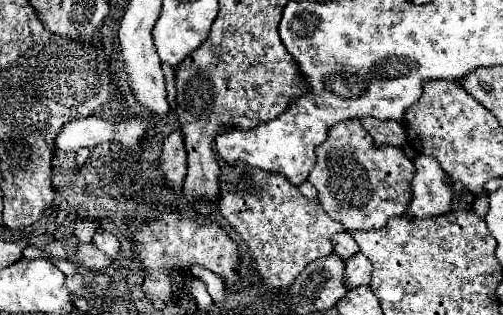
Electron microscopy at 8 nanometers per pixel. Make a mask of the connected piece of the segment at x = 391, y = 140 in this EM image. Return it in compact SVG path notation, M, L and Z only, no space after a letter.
M361 118L359 122L375 138L377 144L393 144L393 146L403 146L405 144L405 128L403 128L403 124L399 124L395 120Z

